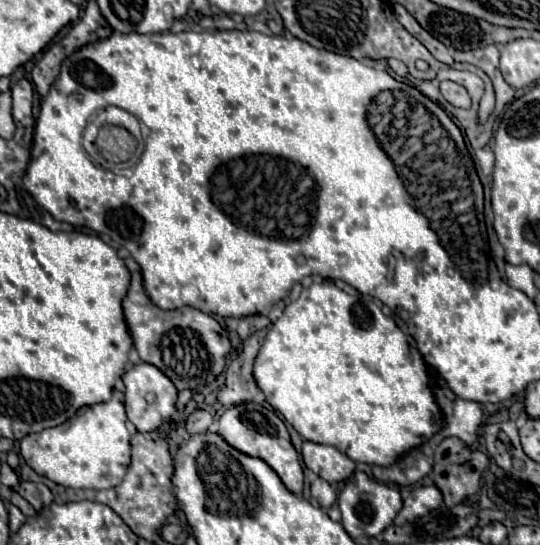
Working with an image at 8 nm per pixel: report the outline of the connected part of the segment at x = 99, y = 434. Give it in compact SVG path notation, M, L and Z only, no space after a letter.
M115 390L109 402L85 408L85 412L79 414L67 428L63 424L55 428L45 428L39 434L25 436L21 440L21 456L39 476L53 480L55 484L75 490L113 488L123 480L131 456L131 434L125 422L127 416L123 394Z

